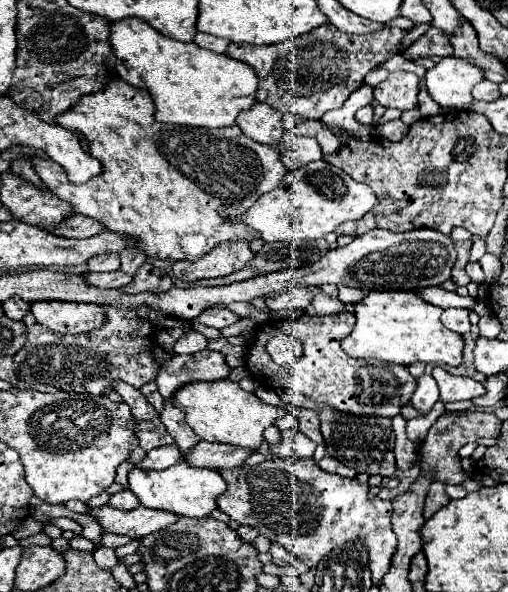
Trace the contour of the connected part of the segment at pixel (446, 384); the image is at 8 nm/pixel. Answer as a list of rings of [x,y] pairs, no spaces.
[[[434,367],[432,377],[436,379],[438,387],[440,387],[440,401],[448,403],[448,401],[464,401],[464,399],[476,399],[480,395],[486,393],[484,385],[470,379],[470,377],[456,377],[450,375],[448,371],[444,371],[442,367]]]

